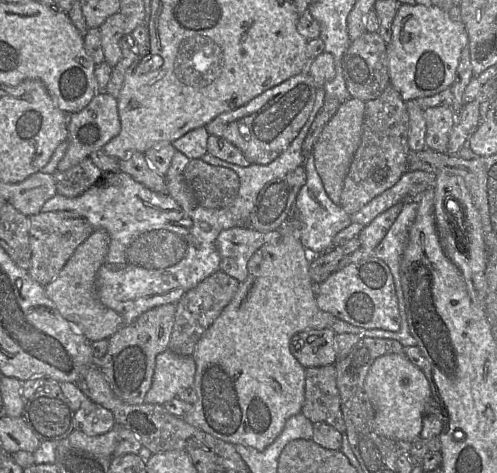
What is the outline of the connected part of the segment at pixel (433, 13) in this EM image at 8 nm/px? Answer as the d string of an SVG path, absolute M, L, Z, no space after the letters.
M401 4L392 24L392 39L387 45L388 71L391 85L407 102L421 97L433 96L451 88L463 48L468 44L468 35L463 21L452 18L436 5Z

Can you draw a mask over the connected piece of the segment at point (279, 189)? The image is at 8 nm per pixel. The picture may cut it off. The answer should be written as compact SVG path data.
M303 165L298 166L296 169L286 174L286 176L284 176L283 178L277 178L270 181L259 192L254 208L252 209L247 219L247 224L245 226L236 226L236 227L247 227L261 232L278 230L283 225L285 225L292 216L293 207L295 204L297 194L301 189L301 187L305 184L305 182L306 182L306 172Z

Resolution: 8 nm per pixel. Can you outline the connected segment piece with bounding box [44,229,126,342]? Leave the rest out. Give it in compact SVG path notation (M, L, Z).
M93 230L66 262L58 275L44 286L46 296L59 313L90 342L109 339L124 325L122 317L104 306L96 293L96 276L108 251L109 236L104 230Z

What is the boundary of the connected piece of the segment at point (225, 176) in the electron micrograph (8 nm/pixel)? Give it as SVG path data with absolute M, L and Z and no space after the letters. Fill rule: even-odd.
M201 158L190 159L184 178L191 188L196 202L204 208L224 208L236 198L240 180L229 168L213 166Z

